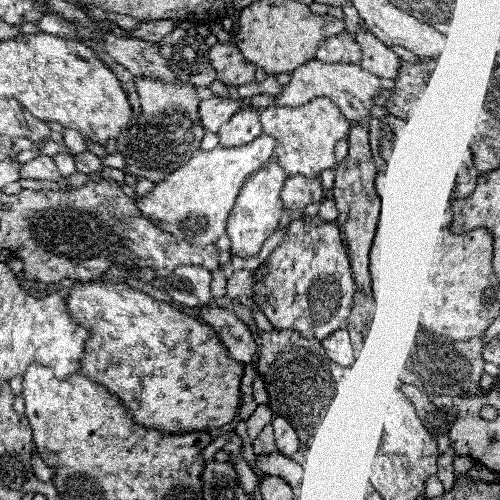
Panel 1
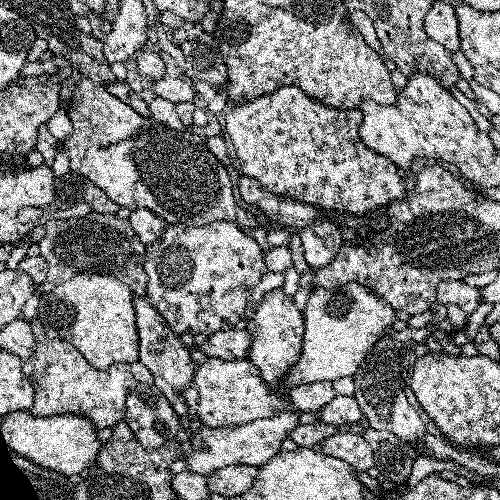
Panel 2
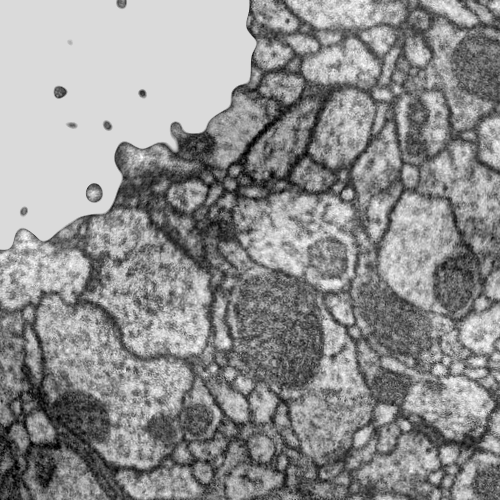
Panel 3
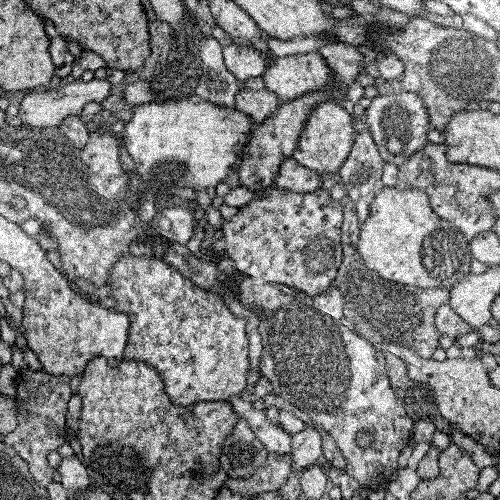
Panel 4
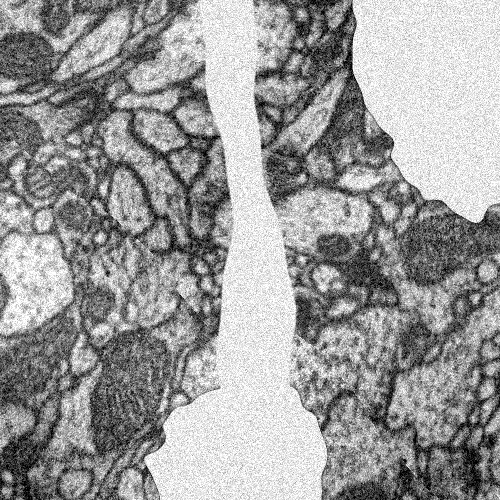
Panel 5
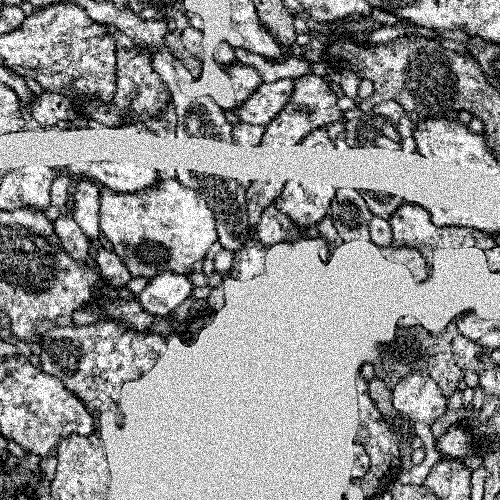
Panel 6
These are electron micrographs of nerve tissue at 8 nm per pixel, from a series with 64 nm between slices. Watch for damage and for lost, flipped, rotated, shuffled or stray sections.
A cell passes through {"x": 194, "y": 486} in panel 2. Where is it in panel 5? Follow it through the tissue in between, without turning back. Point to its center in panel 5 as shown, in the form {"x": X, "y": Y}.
{"x": 73, "y": 138}

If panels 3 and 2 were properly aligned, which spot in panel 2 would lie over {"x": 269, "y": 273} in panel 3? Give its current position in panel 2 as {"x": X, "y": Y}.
{"x": 215, "y": 221}

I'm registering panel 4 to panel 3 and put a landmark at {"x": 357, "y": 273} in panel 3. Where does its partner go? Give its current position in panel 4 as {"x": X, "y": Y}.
{"x": 345, "y": 267}

